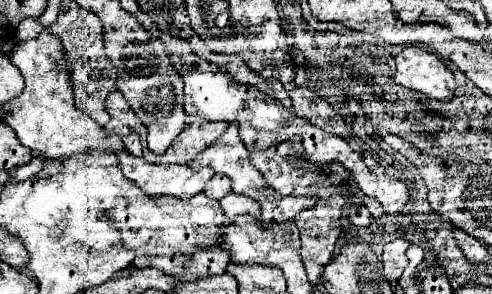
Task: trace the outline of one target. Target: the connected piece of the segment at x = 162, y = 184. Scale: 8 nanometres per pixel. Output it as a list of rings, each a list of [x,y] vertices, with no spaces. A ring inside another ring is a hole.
[[[117,151],[117,155],[121,159],[123,173],[135,181],[151,199],[161,195],[189,199],[201,193],[215,175],[211,167],[201,167],[195,171],[191,165],[153,165],[143,157],[129,155],[127,151]]]

